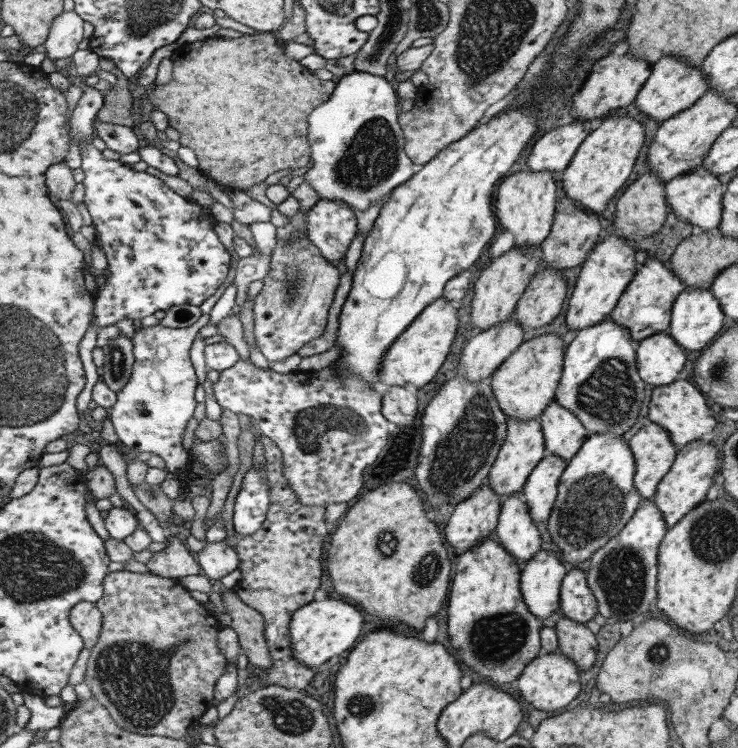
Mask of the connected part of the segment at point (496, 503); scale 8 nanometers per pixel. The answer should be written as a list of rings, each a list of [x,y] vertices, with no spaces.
[[[484,481],[469,498],[456,503],[442,528],[444,540],[453,548],[453,554],[459,557],[481,543],[483,538],[493,535],[502,499]]]

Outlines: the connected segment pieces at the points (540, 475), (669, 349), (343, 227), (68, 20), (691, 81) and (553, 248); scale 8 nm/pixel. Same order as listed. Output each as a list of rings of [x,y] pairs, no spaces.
[[[545,454],[526,478],[520,493],[533,523],[548,520],[566,462],[554,454]]]
[[[667,330],[638,341],[634,351],[639,378],[651,386],[673,382],[685,362],[682,348],[675,344]]]
[[[319,199],[306,212],[307,238],[319,249],[321,256],[326,258],[335,266],[341,258],[344,258],[345,251],[356,234],[355,214],[349,206],[329,199]]]
[[[61,11],[51,21],[49,34],[41,50],[51,62],[69,58],[83,40],[81,25],[84,20],[75,11]]]
[[[661,57],[659,62],[651,65],[649,77],[639,89],[633,104],[647,118],[660,123],[685,109],[689,109],[695,101],[703,97],[707,90],[706,81],[707,79],[703,77],[703,73],[699,68],[691,67],[683,59]]]
[[[564,196],[556,203],[549,234],[539,244],[541,263],[545,267],[560,268],[560,270],[579,266],[594,247],[594,244],[599,242],[599,232],[601,232],[601,227],[597,221],[597,214]]]

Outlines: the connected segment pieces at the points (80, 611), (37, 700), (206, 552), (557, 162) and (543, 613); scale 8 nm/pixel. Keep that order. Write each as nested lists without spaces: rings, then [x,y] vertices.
[[[79,601],[71,607],[68,621],[81,637],[83,647],[90,651],[97,640],[102,623],[100,610],[91,601]]]
[[[22,693],[23,705],[29,709],[30,716],[22,730],[31,732],[43,732],[49,728],[58,726],[61,717],[64,715],[63,705],[47,706],[43,703],[43,698],[34,694]]]
[[[206,542],[205,547],[195,555],[201,574],[217,586],[219,580],[238,568],[238,557],[235,549],[227,542]]]
[[[589,120],[571,121],[539,137],[531,146],[525,166],[531,173],[561,171],[567,168],[581,141],[591,132]]]
[[[551,548],[540,549],[520,569],[519,592],[527,610],[539,621],[558,611],[559,589],[561,580],[565,576],[563,562],[558,559],[558,554]]]

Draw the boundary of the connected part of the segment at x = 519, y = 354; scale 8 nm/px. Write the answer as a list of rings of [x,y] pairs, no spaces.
[[[546,332],[537,338],[523,341],[498,367],[490,374],[491,392],[494,394],[500,411],[515,420],[532,420],[552,401],[561,374],[563,360],[562,338]]]

